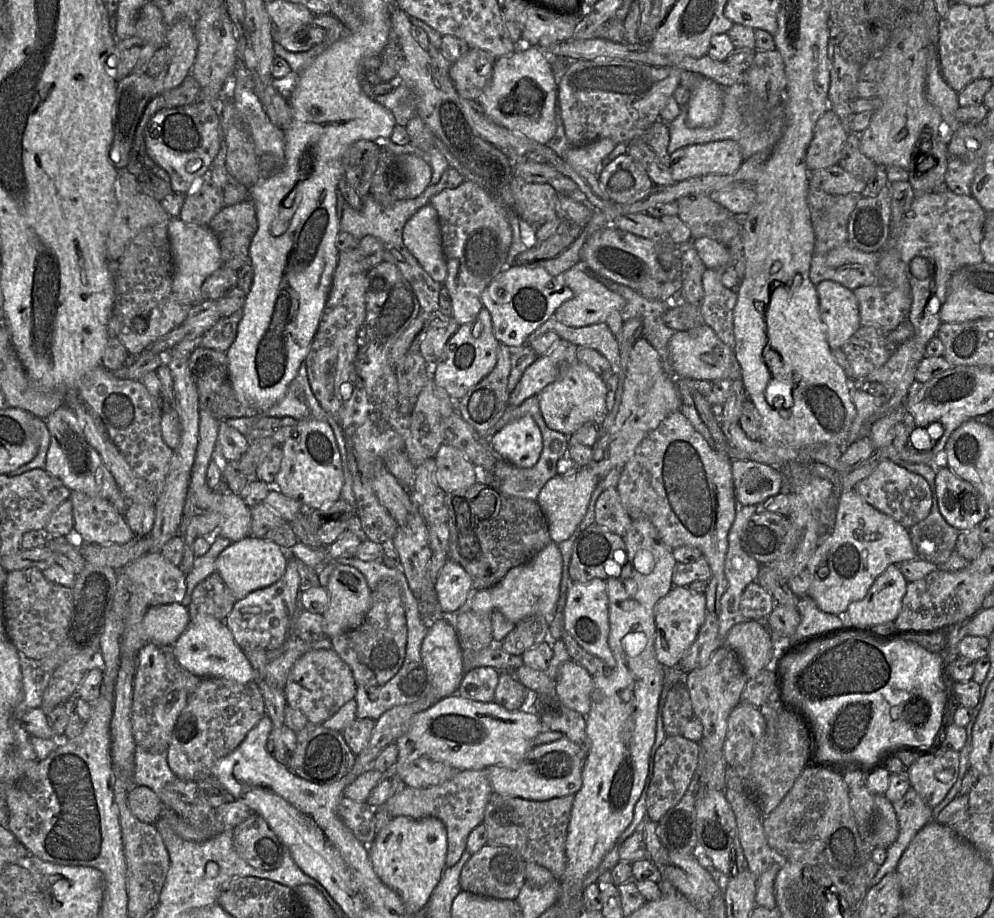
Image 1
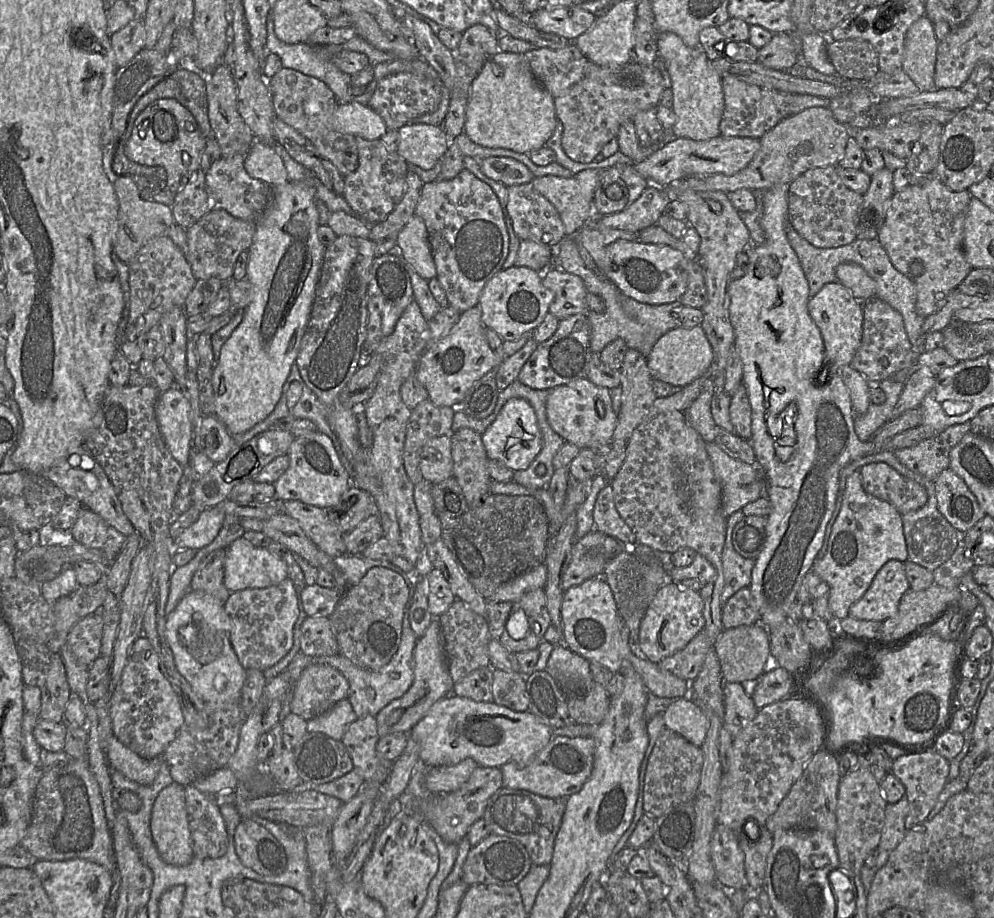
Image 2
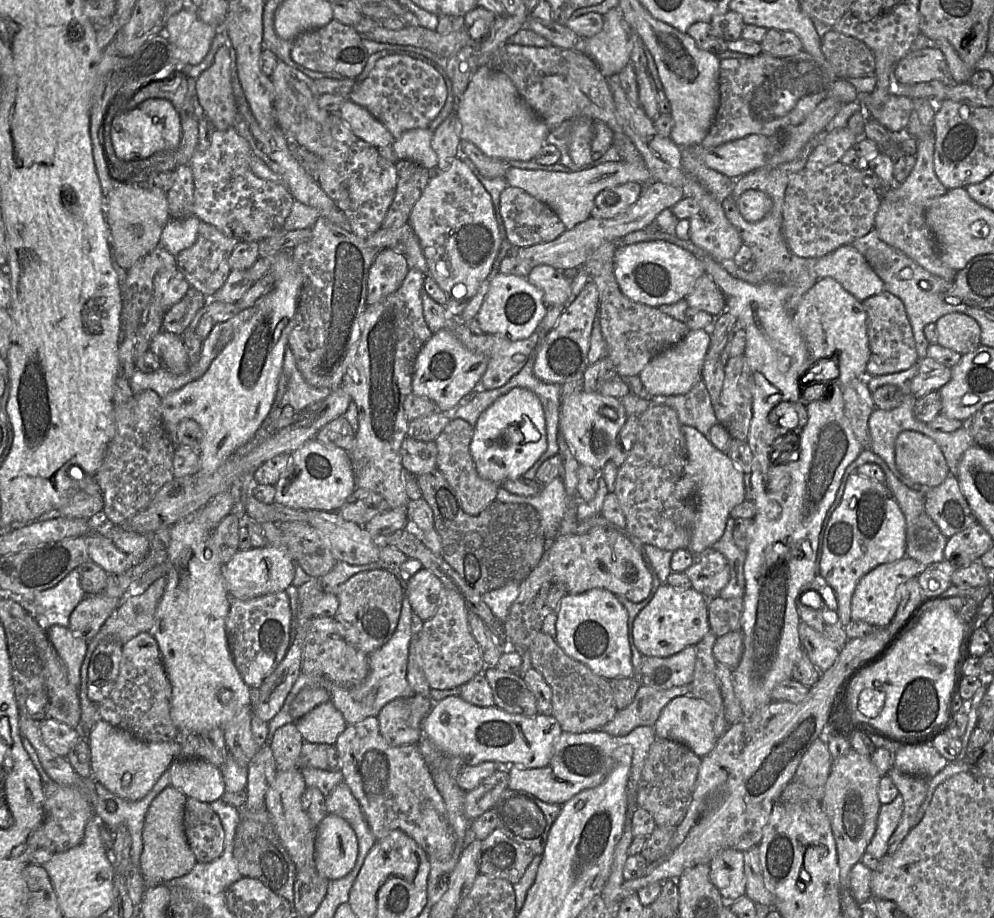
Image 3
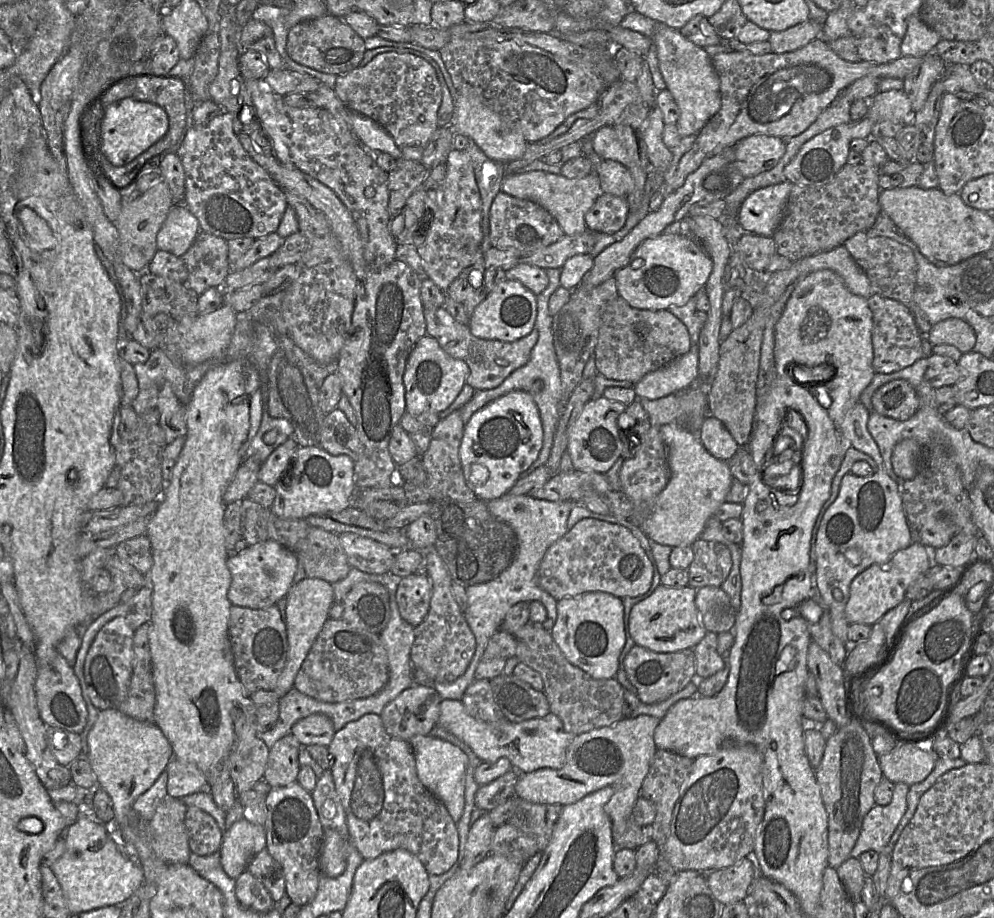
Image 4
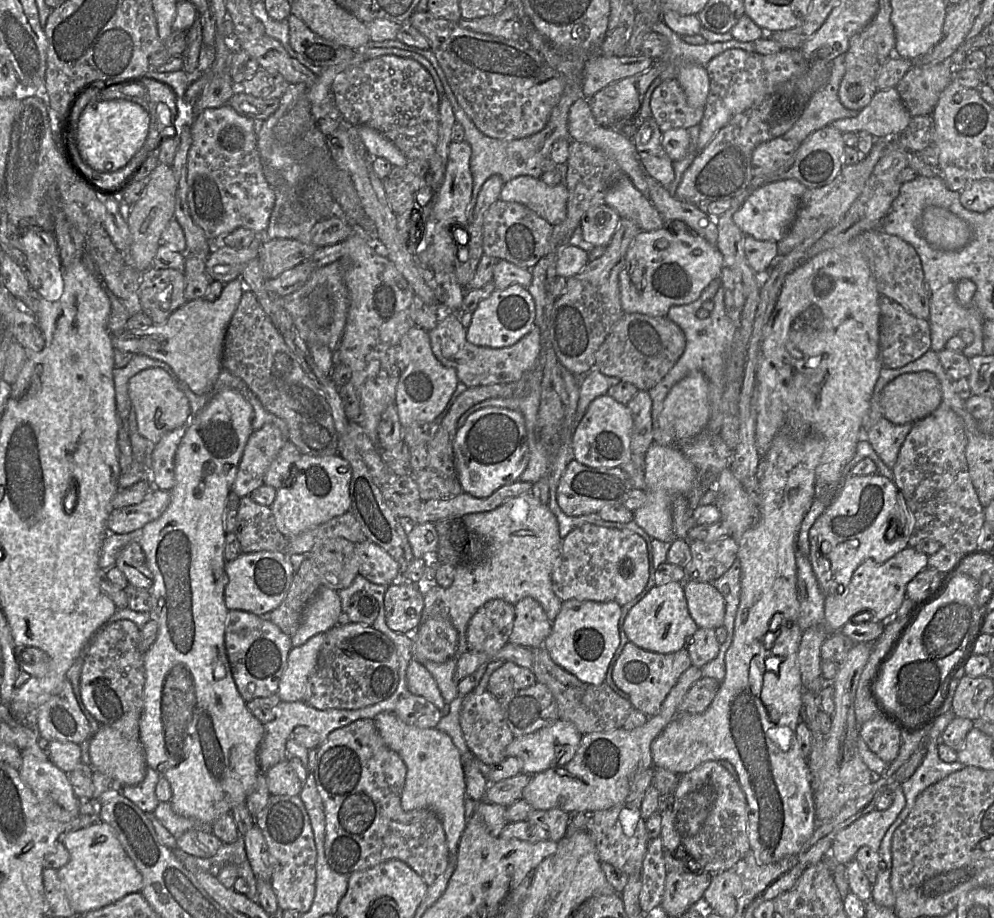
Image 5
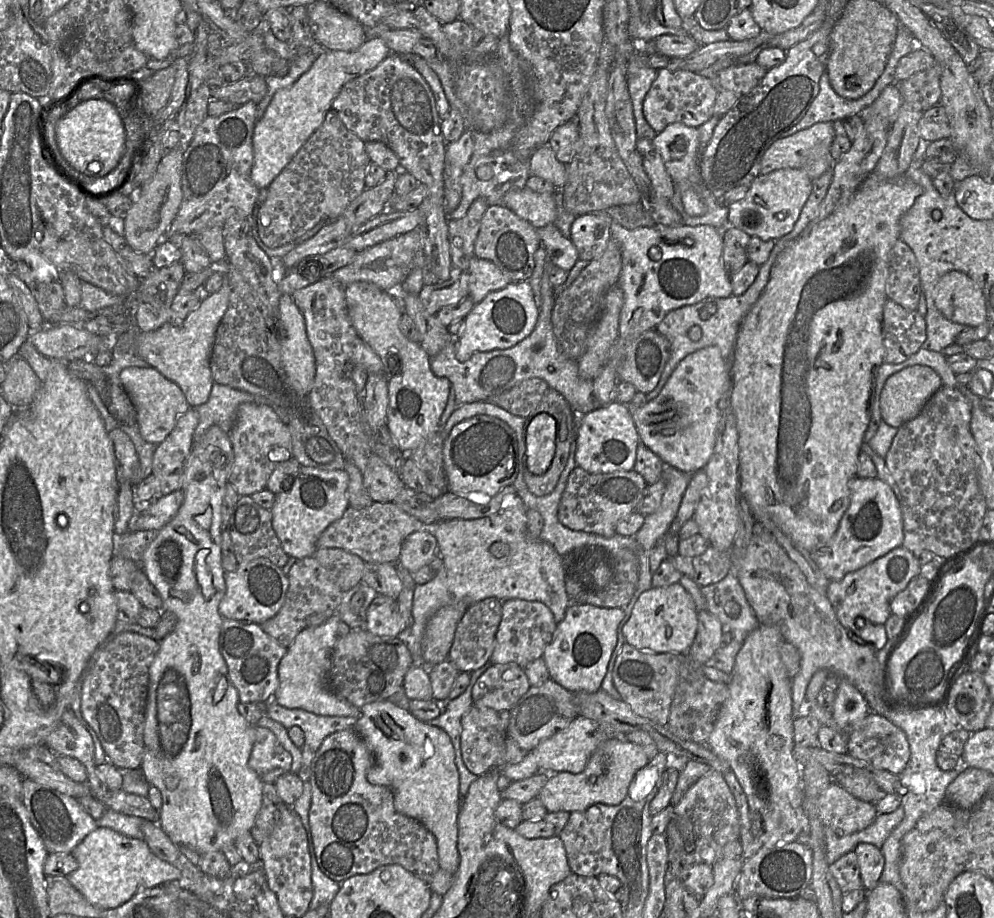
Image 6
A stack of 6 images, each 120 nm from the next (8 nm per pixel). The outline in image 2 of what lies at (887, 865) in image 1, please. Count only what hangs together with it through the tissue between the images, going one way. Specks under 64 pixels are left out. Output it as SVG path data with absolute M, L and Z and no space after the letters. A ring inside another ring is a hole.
M906 795L896 803L887 803L882 835L876 848L878 857L874 869L878 870L886 864L891 852L905 837L907 832L905 828L905 818L908 813L909 803Z

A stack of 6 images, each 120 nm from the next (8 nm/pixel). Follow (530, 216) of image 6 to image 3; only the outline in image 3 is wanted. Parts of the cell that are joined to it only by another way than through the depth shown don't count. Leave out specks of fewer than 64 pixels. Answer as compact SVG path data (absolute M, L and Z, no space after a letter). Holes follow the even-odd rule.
M624 161L607 162L587 170L567 173L524 170L509 166L504 178L508 186L520 188L551 207L563 222L566 230L573 229L591 216L595 198L604 189L628 182L649 184L653 180L645 163Z

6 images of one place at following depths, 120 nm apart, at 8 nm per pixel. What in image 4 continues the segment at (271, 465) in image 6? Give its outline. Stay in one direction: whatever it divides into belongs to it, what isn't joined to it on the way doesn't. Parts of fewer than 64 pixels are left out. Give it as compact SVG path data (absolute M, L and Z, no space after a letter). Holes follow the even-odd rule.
M256 457L244 458L223 494L225 506L233 502L241 502L248 497L249 491L259 482L258 474L261 465L262 463Z

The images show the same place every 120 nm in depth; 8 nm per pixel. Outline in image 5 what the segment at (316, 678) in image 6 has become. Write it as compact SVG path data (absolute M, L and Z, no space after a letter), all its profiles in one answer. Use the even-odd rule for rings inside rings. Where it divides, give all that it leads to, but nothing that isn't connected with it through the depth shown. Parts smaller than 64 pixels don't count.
M320 633L305 644L291 648L277 691L281 702L303 701L308 679L315 668L324 641L325 633Z

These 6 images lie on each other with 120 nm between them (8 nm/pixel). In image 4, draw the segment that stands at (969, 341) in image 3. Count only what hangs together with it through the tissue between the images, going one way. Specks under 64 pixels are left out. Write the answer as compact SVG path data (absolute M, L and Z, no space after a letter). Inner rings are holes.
M955 317L933 325L927 336L933 346L940 344L953 345L963 354L972 351L976 343L976 334L972 326Z

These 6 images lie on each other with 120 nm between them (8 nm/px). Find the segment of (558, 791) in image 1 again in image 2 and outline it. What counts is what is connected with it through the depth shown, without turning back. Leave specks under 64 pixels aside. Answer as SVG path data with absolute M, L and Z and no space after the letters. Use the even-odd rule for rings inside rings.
M554 736L525 768L514 763L501 766L503 787L526 790L547 798L569 797L579 792L589 779L595 747L593 737Z

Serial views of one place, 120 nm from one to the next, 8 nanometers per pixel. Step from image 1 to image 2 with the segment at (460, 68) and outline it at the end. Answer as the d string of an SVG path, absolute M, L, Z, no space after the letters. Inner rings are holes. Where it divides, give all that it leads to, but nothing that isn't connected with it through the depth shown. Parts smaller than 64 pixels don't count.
M475 24L462 34L459 47L455 51L458 60L479 73L486 62L499 50L499 35L482 24Z

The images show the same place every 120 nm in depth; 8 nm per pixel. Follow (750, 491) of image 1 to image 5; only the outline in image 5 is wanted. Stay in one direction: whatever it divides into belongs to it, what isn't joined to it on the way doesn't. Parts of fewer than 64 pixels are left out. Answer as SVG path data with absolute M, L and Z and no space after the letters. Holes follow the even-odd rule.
M653 442L649 449L647 450L645 454L645 467L644 467L644 474L645 474L645 492L647 495L647 500L643 506L641 506L639 509L633 512L633 521L640 527L642 528L649 536L651 539L656 539L664 542L669 542L672 543L674 539L680 539L675 537L674 529L673 529L673 518L672 518L672 503L673 499L676 498L677 495L684 495L688 494L693 487L696 484L696 479L697 479L697 469L695 465L683 454L683 452L676 446L676 445L662 445L658 444L656 442Z

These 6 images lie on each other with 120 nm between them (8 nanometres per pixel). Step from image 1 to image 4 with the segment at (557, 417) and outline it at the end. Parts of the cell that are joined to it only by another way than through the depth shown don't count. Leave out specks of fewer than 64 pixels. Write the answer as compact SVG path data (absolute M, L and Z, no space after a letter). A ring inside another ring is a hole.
M605 396L590 399L582 413L570 428L567 451L573 466L580 471L607 472L621 457L622 443L618 419L625 414L626 405L609 400Z

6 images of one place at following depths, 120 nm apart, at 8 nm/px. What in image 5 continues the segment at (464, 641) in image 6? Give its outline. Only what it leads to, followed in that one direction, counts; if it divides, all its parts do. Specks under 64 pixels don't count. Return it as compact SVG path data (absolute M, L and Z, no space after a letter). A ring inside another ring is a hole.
M502 600L483 604L468 623L467 652L494 655L509 640L515 619L514 606Z

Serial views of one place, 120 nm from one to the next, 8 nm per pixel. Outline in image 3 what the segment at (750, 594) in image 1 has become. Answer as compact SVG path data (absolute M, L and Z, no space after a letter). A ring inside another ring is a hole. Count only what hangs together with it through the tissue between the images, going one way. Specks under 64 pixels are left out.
M743 598L708 599L708 622L710 630L718 637L729 632L741 631L741 616L744 608Z

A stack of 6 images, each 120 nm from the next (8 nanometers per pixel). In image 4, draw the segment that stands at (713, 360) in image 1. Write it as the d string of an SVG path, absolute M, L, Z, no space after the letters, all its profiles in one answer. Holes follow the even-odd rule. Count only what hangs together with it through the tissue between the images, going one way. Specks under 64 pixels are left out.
M693 346L667 365L646 374L634 385L634 389L637 397L654 400L695 385L698 377L699 350L698 346Z

